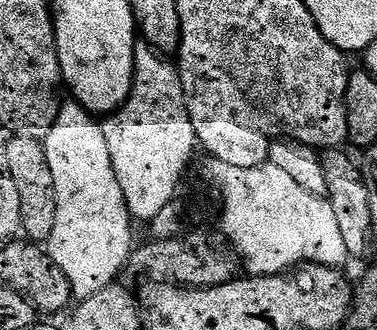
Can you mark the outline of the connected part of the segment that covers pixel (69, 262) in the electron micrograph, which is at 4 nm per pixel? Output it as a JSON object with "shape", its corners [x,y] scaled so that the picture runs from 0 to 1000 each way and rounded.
{"shape":[[[196,303],[159,318],[156,348],[111,421],[119,473],[130,485],[130,521],[141,521],[141,570],[151,582],[151,679],[141,679],[141,715],[119,739],[138,788],[172,824],[188,855],[191,894],[210,915],[257,897],[279,870],[297,864],[305,842],[340,803],[353,736],[347,682],[353,664],[332,618],[321,558],[310,558],[310,521],[300,521],[300,473],[289,473],[289,436],[279,436],[279,400],[255,348]]]}

